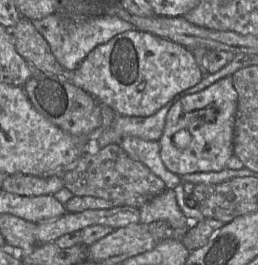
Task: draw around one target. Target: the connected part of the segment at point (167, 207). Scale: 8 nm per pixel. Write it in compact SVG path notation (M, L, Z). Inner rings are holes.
M167 188L141 206L139 211L140 223L149 225L157 220L166 221L173 229L173 237L169 239L181 240L191 224L177 203L175 188Z

